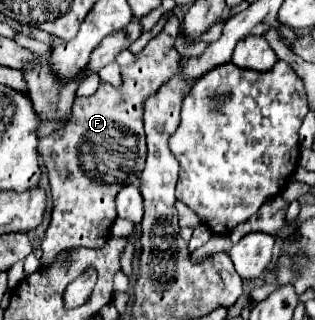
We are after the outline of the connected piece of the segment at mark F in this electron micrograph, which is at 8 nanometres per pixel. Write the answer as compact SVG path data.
M170 16L164 28L144 46L142 52L136 54L136 62L132 66L122 68L122 84L112 86L106 82L100 82L100 88L96 94L88 98L76 98L74 100L74 118L70 116L70 122L52 132L50 136L42 138L38 142L38 152L42 154L44 168L48 172L50 192L52 192L52 220L46 230L46 236L42 240L42 254L56 254L70 248L98 248L102 242L106 242L110 234L110 226L116 220L116 206L114 198L122 186L136 184L138 174L142 172L142 166L146 162L146 136L144 136L144 124L142 124L142 106L144 100L158 92L158 88L168 82L180 64L180 54L174 50L174 40L180 34L180 22L176 16Z

